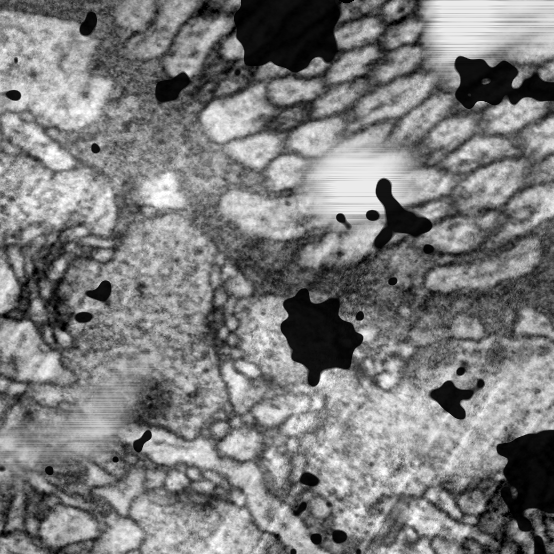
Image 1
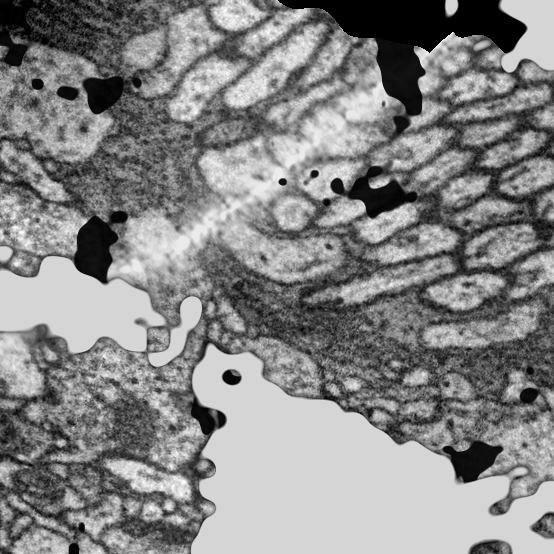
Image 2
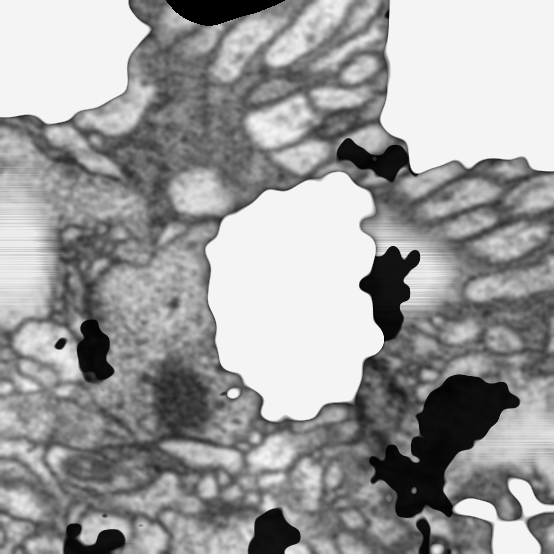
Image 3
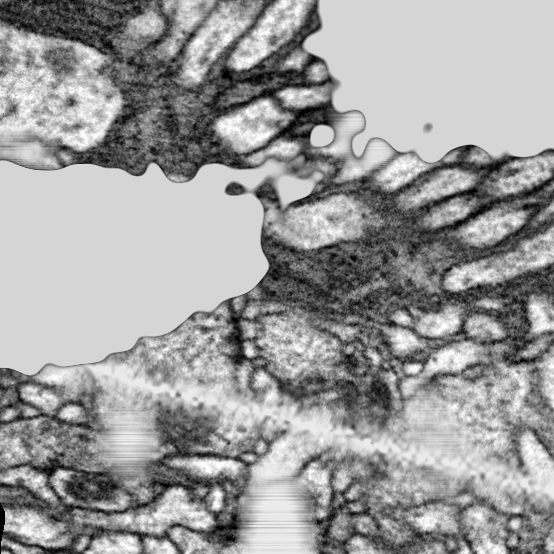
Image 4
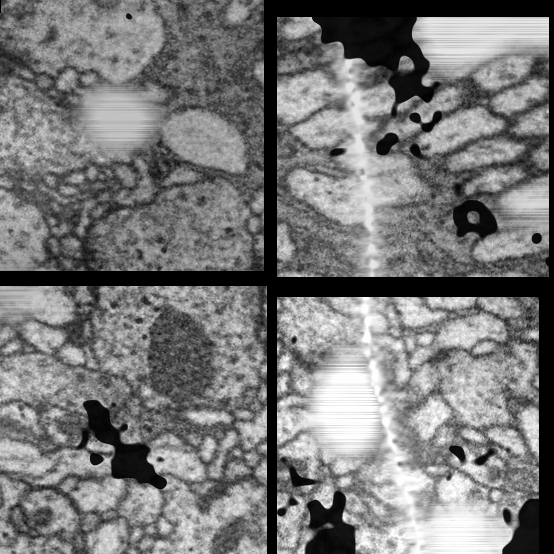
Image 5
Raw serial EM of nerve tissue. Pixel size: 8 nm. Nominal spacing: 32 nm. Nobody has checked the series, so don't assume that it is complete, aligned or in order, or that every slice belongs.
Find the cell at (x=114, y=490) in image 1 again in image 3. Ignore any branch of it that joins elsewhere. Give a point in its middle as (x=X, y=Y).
(x=165, y=492)

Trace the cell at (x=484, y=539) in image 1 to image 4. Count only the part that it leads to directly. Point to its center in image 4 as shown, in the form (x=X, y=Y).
(x=434, y=519)

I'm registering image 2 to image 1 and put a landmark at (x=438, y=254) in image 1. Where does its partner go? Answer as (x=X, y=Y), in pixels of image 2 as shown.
(x=434, y=312)

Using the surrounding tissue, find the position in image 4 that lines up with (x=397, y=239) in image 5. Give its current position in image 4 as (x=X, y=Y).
(x=369, y=275)

